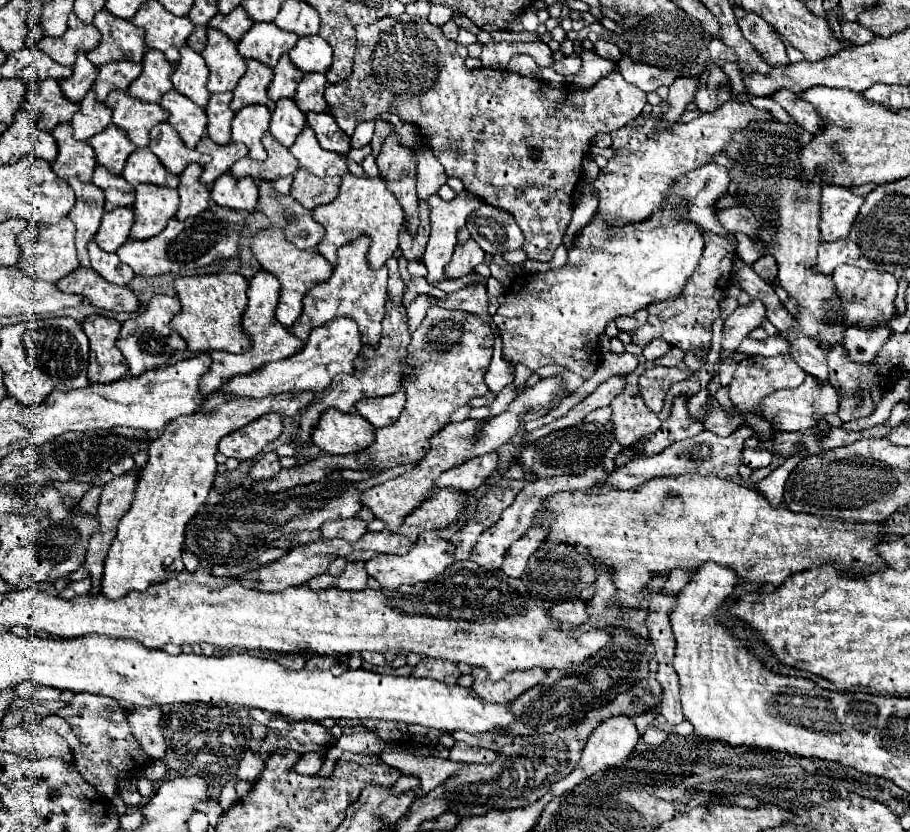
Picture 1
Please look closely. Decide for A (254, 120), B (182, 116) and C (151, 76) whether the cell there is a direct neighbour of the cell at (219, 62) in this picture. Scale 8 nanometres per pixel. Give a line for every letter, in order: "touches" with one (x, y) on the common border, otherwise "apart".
A: apart
B: apart
C: apart

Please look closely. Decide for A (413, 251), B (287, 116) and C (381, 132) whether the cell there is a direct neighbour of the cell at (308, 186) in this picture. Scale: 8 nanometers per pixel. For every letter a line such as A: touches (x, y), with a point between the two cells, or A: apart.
A: apart
B: apart
C: apart

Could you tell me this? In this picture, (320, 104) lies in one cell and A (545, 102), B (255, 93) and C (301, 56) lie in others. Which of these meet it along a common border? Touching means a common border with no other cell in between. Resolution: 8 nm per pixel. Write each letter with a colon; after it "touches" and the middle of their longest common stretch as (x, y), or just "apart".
A: touches (325, 98)
B: apart
C: touches (315, 72)

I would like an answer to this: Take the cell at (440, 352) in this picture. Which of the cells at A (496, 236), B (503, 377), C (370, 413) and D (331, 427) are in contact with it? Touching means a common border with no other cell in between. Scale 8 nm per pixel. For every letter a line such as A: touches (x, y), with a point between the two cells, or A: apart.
A: apart
B: touches (489, 365)
C: touches (399, 414)
D: touches (371, 444)

